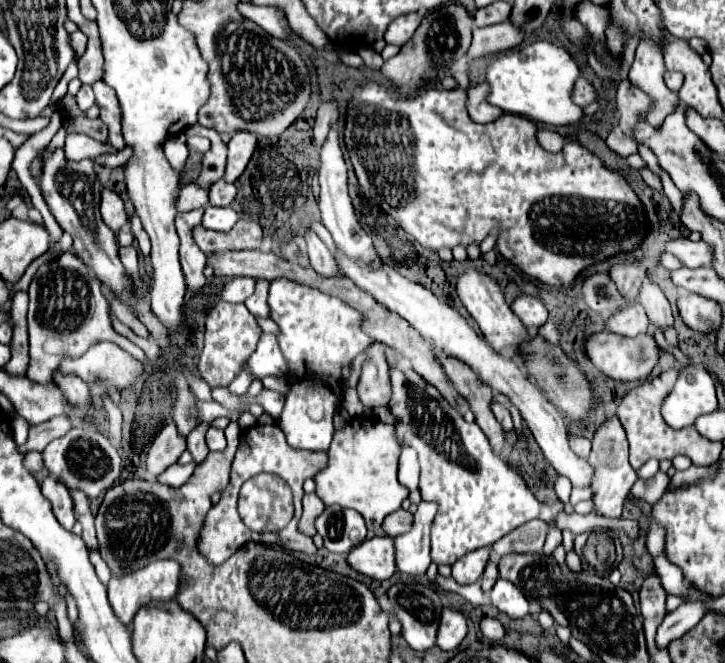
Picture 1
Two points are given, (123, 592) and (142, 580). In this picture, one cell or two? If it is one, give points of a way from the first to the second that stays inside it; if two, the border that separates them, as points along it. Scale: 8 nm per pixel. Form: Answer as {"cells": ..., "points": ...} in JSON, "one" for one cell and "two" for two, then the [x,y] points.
{"cells":"one","points":[[132,589]]}

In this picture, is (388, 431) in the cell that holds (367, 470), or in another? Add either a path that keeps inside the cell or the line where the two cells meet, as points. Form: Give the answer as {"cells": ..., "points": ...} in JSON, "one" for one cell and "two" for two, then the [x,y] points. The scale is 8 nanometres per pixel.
{"cells":"one","points":[[365,465]]}

